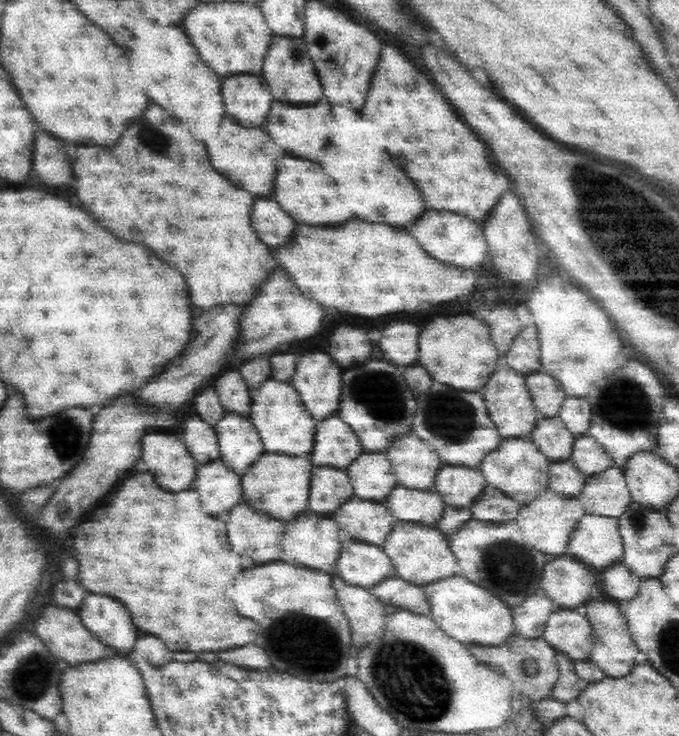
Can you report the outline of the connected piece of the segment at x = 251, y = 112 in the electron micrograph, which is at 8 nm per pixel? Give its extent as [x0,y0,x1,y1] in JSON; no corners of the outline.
[222,72,276,126]

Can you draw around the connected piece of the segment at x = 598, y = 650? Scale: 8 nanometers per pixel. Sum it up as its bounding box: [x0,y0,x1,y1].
[581,596,640,677]

